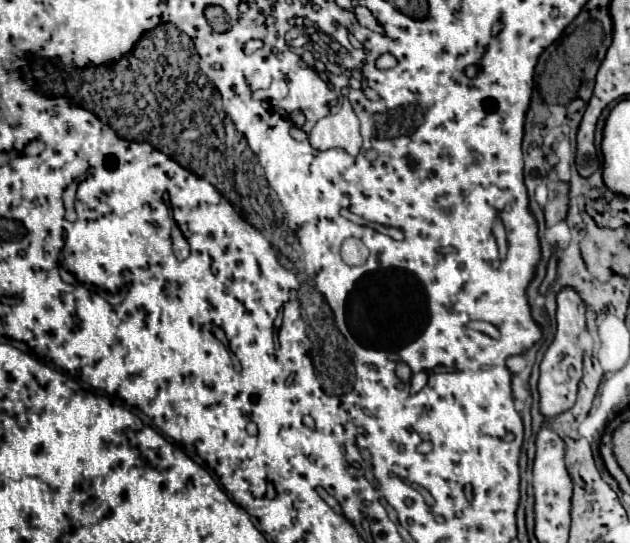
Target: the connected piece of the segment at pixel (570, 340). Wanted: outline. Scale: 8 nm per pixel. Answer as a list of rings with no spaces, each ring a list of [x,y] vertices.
[[[564,286],[556,296],[556,336],[546,350],[542,362],[540,362],[540,378],[538,378],[538,394],[540,394],[540,414],[546,420],[552,420],[554,416],[570,410],[574,406],[578,384],[582,380],[582,348],[578,346],[578,336],[586,328],[586,306],[582,304],[582,298],[574,288]]]

